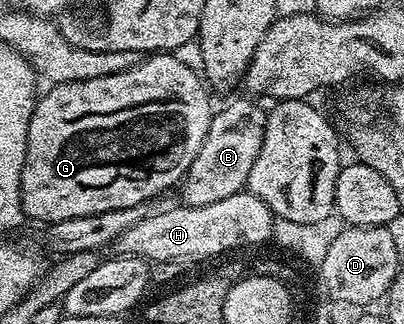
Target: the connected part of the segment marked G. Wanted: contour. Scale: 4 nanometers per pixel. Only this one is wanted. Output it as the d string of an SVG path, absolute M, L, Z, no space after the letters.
M163 50L158 54L148 55L140 59L129 70L121 70L119 74L105 74L105 78L89 78L85 82L65 82L48 87L48 92L38 97L35 108L28 124L28 144L25 150L24 166L21 170L20 196L23 199L23 210L28 217L42 222L56 224L69 218L101 214L109 210L125 210L125 206L137 206L154 201L154 196L162 194L166 188L171 188L180 183L190 168L190 164L197 157L202 142L205 141L206 132L209 130L213 107L207 97L208 85L198 71L195 72L183 60L178 60L178 55Z

